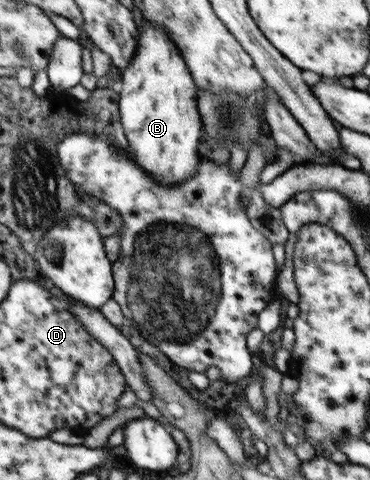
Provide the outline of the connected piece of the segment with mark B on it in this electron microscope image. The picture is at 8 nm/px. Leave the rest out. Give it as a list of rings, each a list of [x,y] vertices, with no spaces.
[[[149,19],[139,29],[137,52],[129,63],[120,77],[119,114],[130,152],[159,183],[178,185],[197,173],[201,161],[198,143],[205,136],[197,108],[198,87],[179,49]]]

